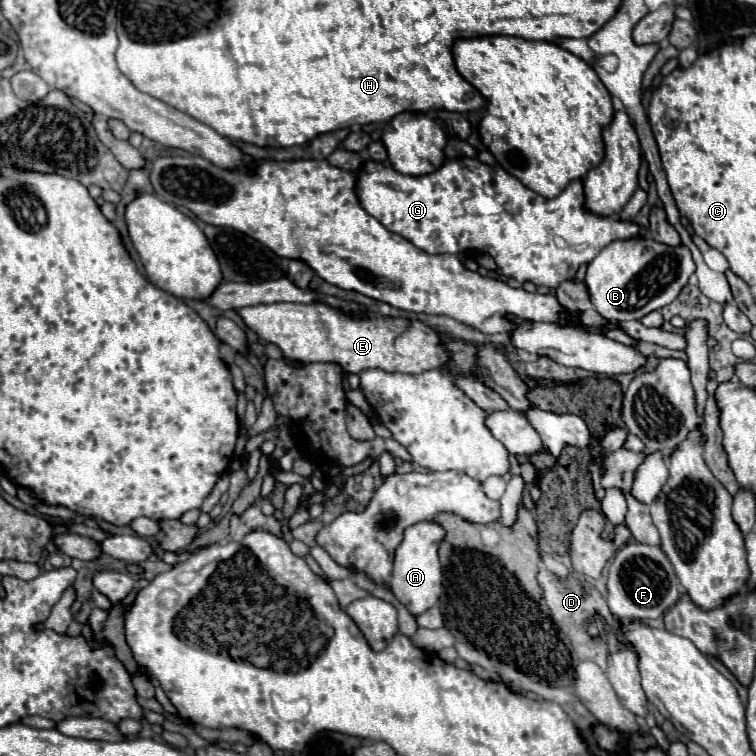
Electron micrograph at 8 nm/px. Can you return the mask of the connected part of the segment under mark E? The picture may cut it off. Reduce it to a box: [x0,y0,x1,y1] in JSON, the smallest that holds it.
[236,303,448,373]

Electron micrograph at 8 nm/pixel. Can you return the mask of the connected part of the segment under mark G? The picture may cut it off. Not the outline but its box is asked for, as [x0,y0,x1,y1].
[354,157,640,289]

